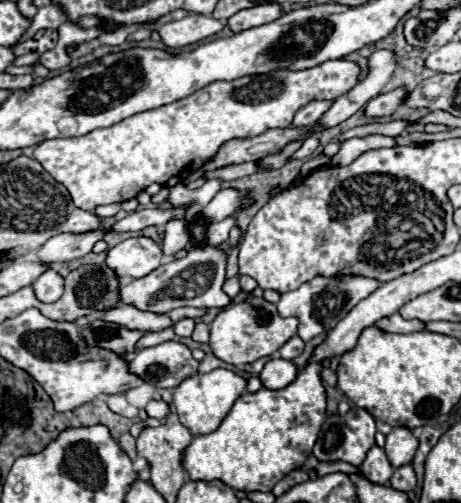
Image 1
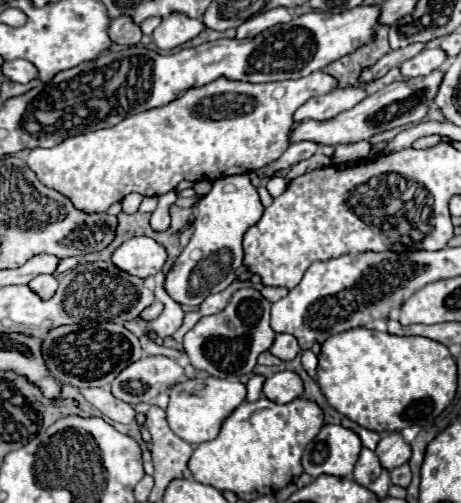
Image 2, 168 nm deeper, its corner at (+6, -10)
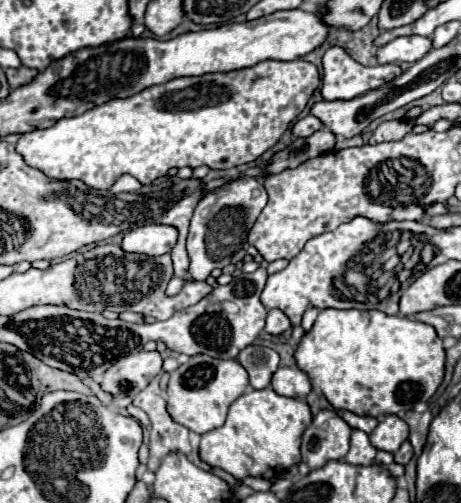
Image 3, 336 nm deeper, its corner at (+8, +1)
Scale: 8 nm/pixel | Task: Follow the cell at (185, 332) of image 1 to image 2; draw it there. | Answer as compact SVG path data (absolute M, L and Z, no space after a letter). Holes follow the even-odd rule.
M158 275L156 281L154 281L154 293L158 293L158 297L162 297L162 303L164 303L164 311L160 313L160 317L156 317L154 321L148 321L146 327L144 327L144 335L148 337L152 331L160 337L168 337L172 335L180 325L182 325L182 315L184 311L180 309L180 305L164 291L162 287L162 277Z

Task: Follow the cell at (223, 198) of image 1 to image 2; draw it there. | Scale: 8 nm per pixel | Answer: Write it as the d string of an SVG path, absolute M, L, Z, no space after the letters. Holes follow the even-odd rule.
M230 175L214 181L212 191L198 205L192 239L166 277L164 285L168 295L180 305L198 307L206 295L224 291L236 279L236 271L244 263L242 237L260 221L262 213L264 207L248 175Z

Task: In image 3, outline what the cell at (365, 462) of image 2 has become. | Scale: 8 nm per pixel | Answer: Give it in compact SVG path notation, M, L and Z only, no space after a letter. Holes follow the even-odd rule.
M352 430L350 452L346 454L346 462L358 466L370 466L374 462L374 456L376 456L376 448L370 444L368 434L362 430Z

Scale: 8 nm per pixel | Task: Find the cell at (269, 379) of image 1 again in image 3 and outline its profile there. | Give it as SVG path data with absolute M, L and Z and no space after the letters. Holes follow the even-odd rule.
M280 366L272 376L272 388L280 396L306 398L306 394L310 392L310 380L304 372L300 372L300 368Z

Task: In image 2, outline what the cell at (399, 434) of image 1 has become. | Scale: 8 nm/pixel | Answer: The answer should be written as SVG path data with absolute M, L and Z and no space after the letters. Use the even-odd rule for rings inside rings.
M392 431L380 439L380 443L376 447L376 455L378 455L382 467L390 471L410 459L410 445L404 441L404 437L398 431Z

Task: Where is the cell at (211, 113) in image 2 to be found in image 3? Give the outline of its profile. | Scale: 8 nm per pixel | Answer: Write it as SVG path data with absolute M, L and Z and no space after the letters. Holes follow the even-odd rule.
M266 60L232 74L174 78L160 86L146 88L144 92L130 98L110 100L80 116L62 118L52 128L22 134L16 144L16 152L22 154L32 168L42 170L48 178L76 178L96 190L110 190L112 184L124 174L138 178L142 184L152 184L170 168L208 166L212 170L220 170L248 164L270 150L296 120L296 116L304 110L308 98L320 86L320 72L316 70L318 68L306 60Z

